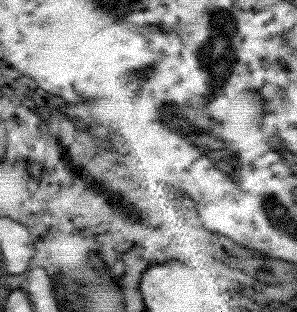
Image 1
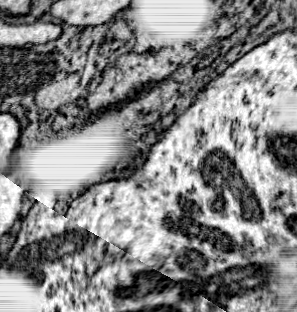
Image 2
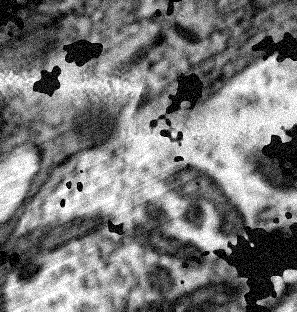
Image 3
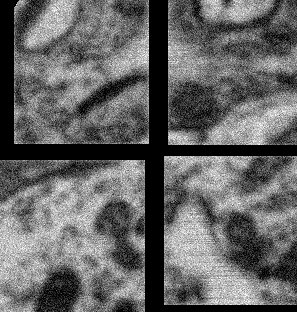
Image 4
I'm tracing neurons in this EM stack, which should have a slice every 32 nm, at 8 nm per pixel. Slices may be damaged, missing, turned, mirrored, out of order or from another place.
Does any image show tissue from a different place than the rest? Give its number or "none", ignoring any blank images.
none

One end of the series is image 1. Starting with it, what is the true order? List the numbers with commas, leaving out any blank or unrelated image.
1, 4, 2, 3

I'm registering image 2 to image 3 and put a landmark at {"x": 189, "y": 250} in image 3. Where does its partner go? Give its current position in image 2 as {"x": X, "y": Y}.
{"x": 217, "y": 235}

